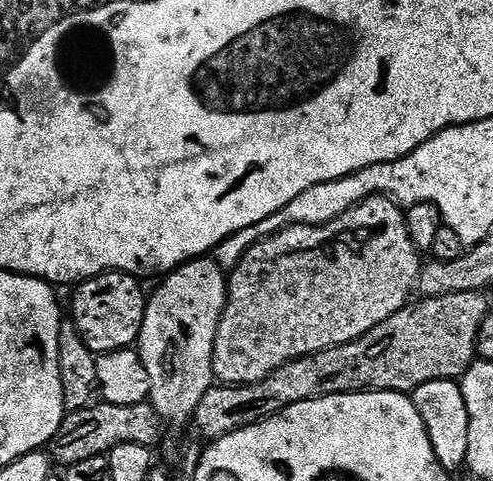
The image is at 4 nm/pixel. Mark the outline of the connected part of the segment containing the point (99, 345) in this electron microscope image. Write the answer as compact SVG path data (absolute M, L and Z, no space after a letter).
M110 272L89 278L72 291L74 294L71 320L79 328L83 344L87 344L93 354L128 350L140 339L147 290L137 282L140 281L132 274Z

